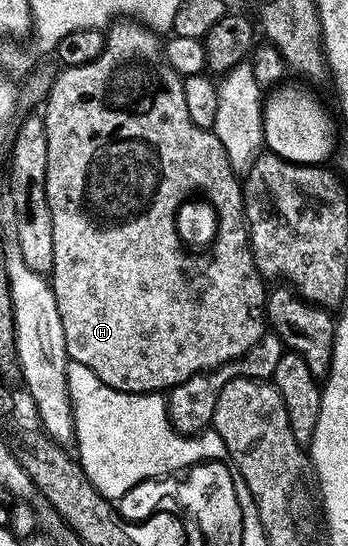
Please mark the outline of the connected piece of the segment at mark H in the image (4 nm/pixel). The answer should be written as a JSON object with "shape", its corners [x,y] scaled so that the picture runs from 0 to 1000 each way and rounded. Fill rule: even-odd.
{"shape":[[[339,35],[302,59],[302,82],[284,106],[239,121],[178,123],[161,134],[141,178],[124,190],[124,218],[135,231],[129,346],[147,385],[147,429],[158,436],[147,518],[158,553],[170,560],[170,582],[181,590],[181,619],[193,626],[201,659],[250,670],[250,678],[273,678],[279,690],[307,700],[307,707],[345,718],[471,720],[555,689],[606,681],[615,674],[707,652],[767,608],[767,520],[733,487],[727,452],[716,441],[698,337],[652,289],[652,275],[641,275],[641,260],[629,260],[629,253],[603,236],[575,234],[549,223],[549,209],[537,205],[532,148],[477,110],[466,68],[391,35]],[[557,355],[575,355],[609,372],[626,392],[624,432],[595,458],[575,465],[537,454],[506,421],[509,388],[520,374]]]}

